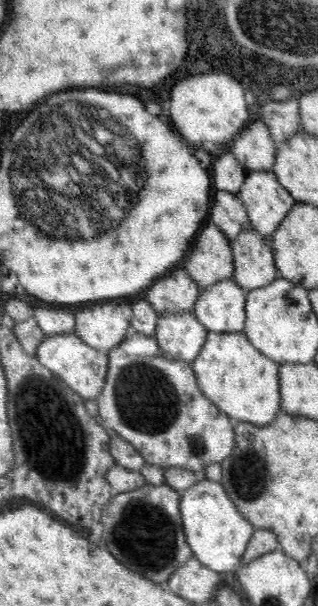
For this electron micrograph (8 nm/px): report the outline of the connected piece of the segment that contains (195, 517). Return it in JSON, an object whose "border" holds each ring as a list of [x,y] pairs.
{"border":[[[206,478],[204,481],[197,480],[194,485],[180,492],[179,510],[185,540],[198,562],[222,575],[236,571],[255,527],[238,511],[224,487]]]}

